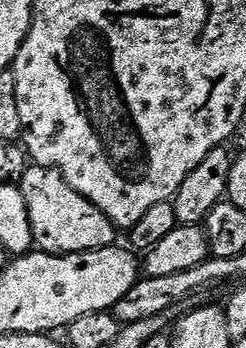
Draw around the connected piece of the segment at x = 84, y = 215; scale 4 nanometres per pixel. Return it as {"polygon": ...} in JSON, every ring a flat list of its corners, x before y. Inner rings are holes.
{"polygon":[[29,166,26,174,22,174,22,182,19,186,22,190,22,198,26,198,26,210,30,210,30,226,34,230,34,245,39,251,50,252,54,256,65,256,75,252,110,248,117,243,118,229,110,222,110,218,106,218,106,214,102,214,102,210,98,210,94,202,82,198,82,194,73,190,56,172]]}

